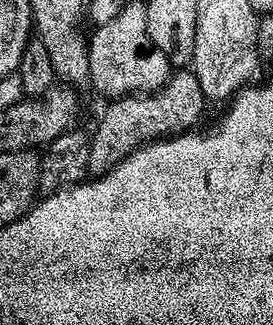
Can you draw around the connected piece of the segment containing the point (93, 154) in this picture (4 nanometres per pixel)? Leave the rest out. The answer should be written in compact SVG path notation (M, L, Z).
M177 71L161 89L134 91L127 97L119 97L108 102L97 121L97 130L92 130L89 138L89 173L104 175L116 165L123 163L127 155L158 138L177 137L188 133L205 113L207 99L199 79L192 71Z

